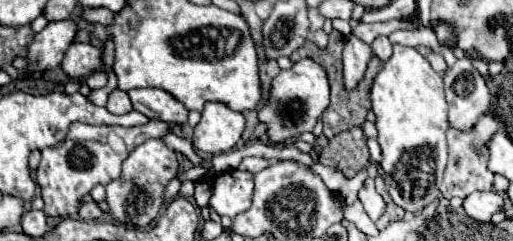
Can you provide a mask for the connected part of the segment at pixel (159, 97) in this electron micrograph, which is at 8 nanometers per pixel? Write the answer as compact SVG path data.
M131 89L129 97L133 109L149 119L161 119L175 125L187 123L187 107L163 89Z

